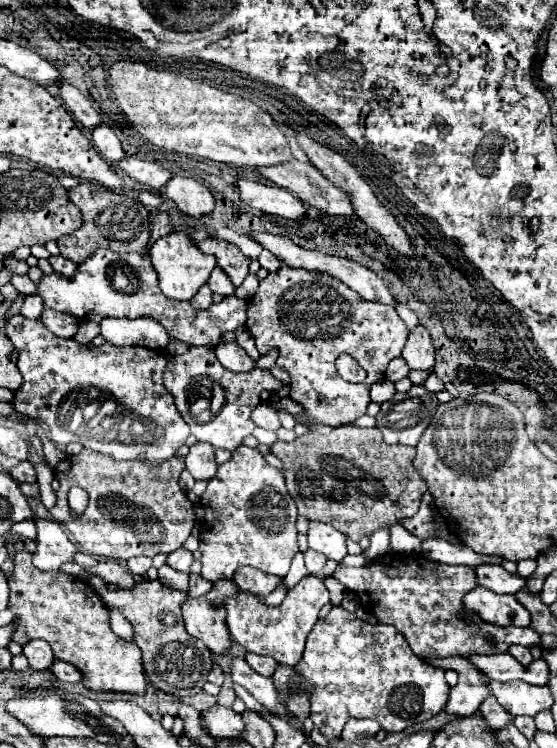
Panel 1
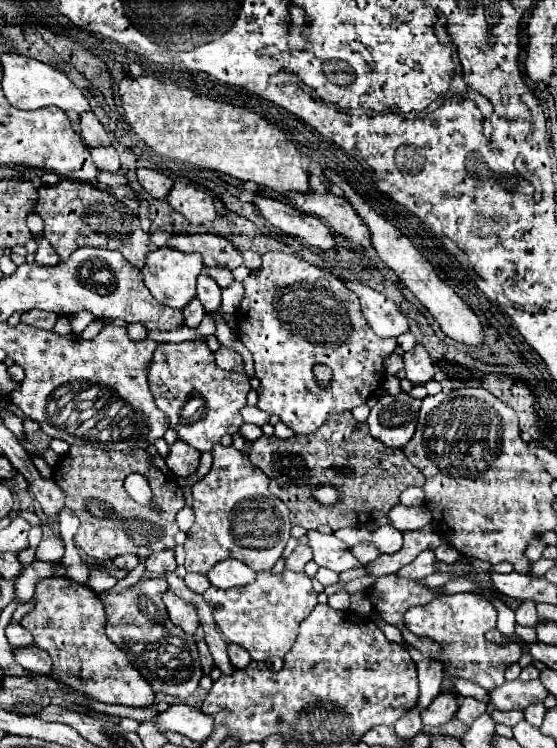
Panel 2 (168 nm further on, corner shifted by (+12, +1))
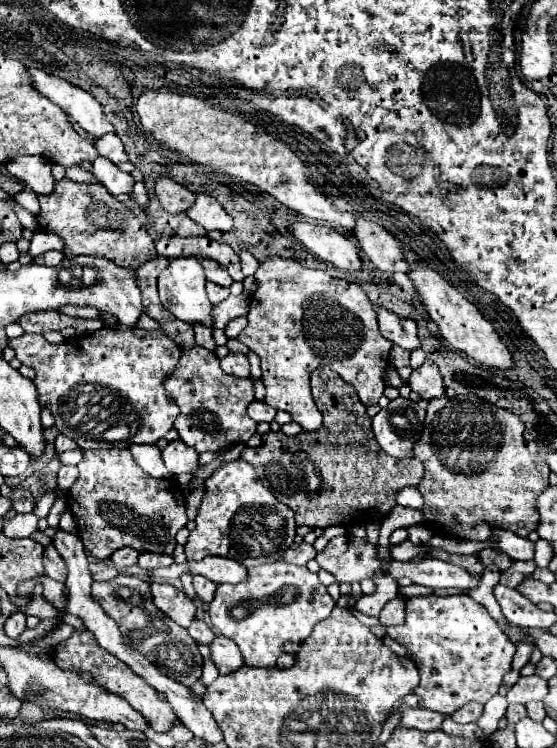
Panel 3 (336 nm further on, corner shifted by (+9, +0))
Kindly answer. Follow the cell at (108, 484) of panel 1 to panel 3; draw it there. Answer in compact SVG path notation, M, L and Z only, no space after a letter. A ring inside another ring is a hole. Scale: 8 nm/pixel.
M109 447L109 449L87 449L83 451L83 461L77 465L79 477L71 485L67 495L67 505L75 515L79 525L79 539L91 557L103 561L117 551L117 547L133 547L135 551L167 553L173 555L175 535L187 523L183 487L175 479L155 479L147 475L133 459L129 447Z

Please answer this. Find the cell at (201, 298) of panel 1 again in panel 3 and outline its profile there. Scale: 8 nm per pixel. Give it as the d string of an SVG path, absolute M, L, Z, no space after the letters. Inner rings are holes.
M193 323L193 331L195 331L197 345L215 351L215 341L211 337L211 327L203 327L203 323Z

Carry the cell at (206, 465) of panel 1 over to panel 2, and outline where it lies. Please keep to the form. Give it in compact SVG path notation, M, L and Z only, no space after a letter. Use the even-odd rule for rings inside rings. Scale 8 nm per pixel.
M176 440L170 446L170 452L166 456L166 466L174 476L190 476L196 472L200 462L200 452L192 450L192 446L188 446L182 440Z

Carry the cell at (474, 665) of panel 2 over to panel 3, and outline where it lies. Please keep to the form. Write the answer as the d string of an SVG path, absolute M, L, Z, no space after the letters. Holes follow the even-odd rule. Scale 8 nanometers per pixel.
M451 595L451 597L413 597L407 599L407 619L401 627L389 627L387 635L409 649L409 659L413 659L419 667L421 683L415 693L423 697L423 707L431 711L439 711L445 715L455 713L469 701L487 703L501 687L503 675L511 669L511 661L515 655L515 645L501 631L497 621L487 613L487 609L475 603L469 595Z

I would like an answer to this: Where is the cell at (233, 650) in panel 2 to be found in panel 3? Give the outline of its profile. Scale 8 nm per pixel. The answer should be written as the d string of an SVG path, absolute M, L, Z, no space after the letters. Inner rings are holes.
M223 635L215 637L209 649L211 649L211 659L217 665L217 669L219 669L221 675L233 673L233 671L237 671L239 667L245 665L239 647L235 647L235 643L231 639L223 637Z

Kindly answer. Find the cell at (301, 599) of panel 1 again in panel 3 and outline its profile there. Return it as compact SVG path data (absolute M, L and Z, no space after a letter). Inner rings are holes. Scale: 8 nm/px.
M275 561L271 565L251 567L247 579L237 585L217 585L215 597L209 605L209 615L211 615L213 627L221 635L233 639L239 645L245 665L275 667L277 657L283 653L283 645L289 641L303 643L303 639L307 639L307 635L313 631L313 627L319 621L323 621L325 617L329 617L333 607L335 607L335 601L331 599L331 595L327 593L327 587L317 579L315 573L311 573L307 567L291 565L285 561Z

